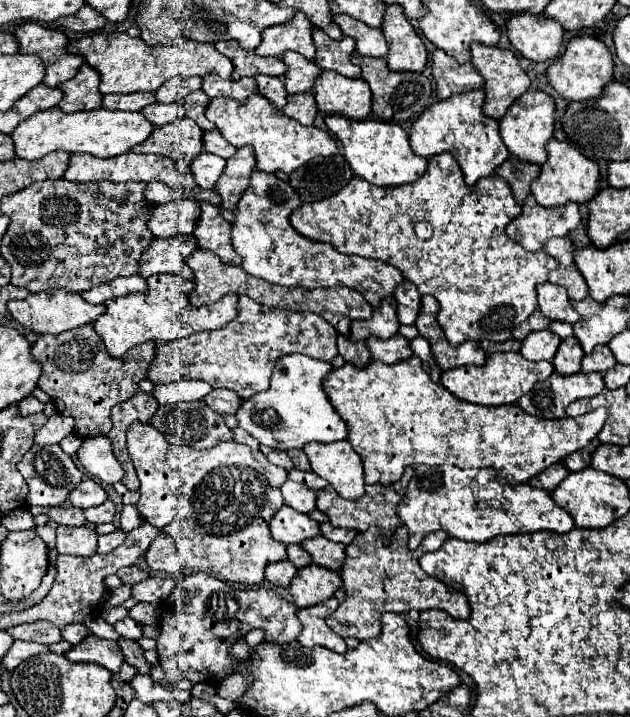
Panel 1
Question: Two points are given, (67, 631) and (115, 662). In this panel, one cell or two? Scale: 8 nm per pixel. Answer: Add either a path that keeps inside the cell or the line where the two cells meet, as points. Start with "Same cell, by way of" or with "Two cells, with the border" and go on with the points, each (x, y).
Two cells, with the border (71, 645), (80, 644), (80, 642), (82, 642), (82, 640), (84, 640), (86, 636), (89, 636), (91, 634)

